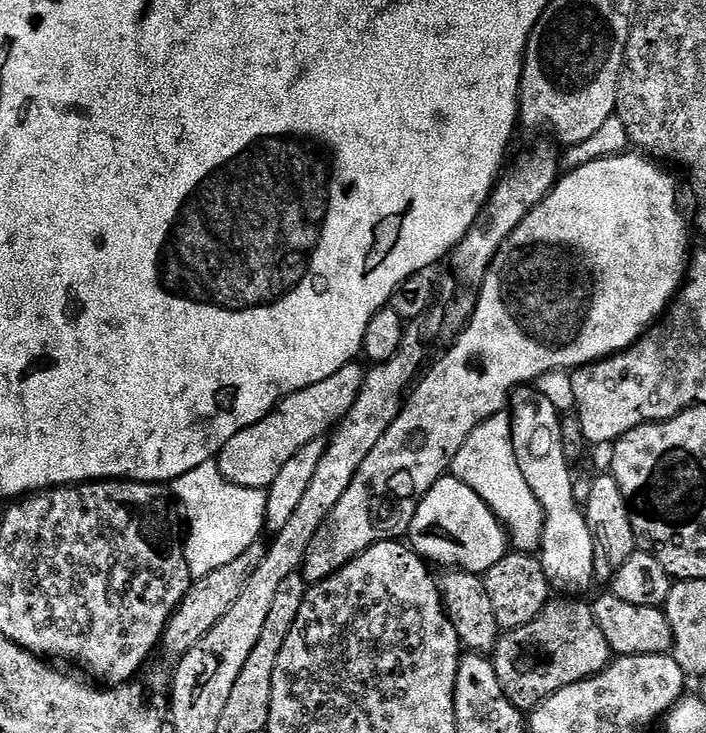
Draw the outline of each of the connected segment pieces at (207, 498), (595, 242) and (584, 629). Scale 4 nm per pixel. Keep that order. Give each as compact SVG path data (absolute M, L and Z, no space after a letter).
M216 460L202 462L202 466L194 466L194 470L171 481L170 492L189 508L188 516L192 519L192 525L186 528L184 557L193 577L205 576L210 570L218 570L218 566L226 566L226 562L234 562L234 558L238 558L246 546L257 543L261 539L260 532L265 531L265 489L234 486L234 482L222 475Z
M632 150L624 152L623 155L588 162L572 171L565 171L550 190L547 198L538 206L534 206L534 210L530 210L526 218L522 218L514 234L510 234L510 238L502 242L494 262L488 268L486 278L478 286L476 309L469 317L467 325L453 339L456 341L449 346L448 353L432 369L429 367L419 377L415 387L407 393L398 418L394 418L390 430L382 434L378 446L370 450L366 462L362 462L358 474L354 474L354 482L350 482L350 490L342 494L338 506L330 510L326 522L322 522L318 534L314 534L314 542L310 542L310 550L306 550L306 558L302 565L304 578L309 585L325 580L326 577L342 570L342 566L346 566L355 556L362 554L369 546L380 540L400 540L412 524L422 498L434 486L434 482L438 482L451 469L452 459L458 454L458 450L462 450L466 438L470 438L470 434L479 424L486 422L494 414L505 411L509 407L512 393L517 388L531 385L536 382L532 380L546 375L547 372L560 372L563 368L568 368L567 370L585 368L588 364L605 360L616 352L626 350L668 311L669 304L676 299L676 293L680 291L680 285L684 283L684 274L688 271L690 247L688 248L688 224L680 213L680 200L676 197L676 180L670 173L663 172L659 167L663 168L655 159L644 154L637 154Z
M552 598L526 626L505 631L496 642L490 659L510 702L528 714L546 698L574 682L582 682L606 670L614 654L592 613L591 603L580 598Z

